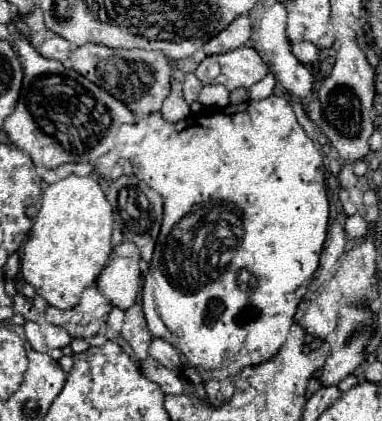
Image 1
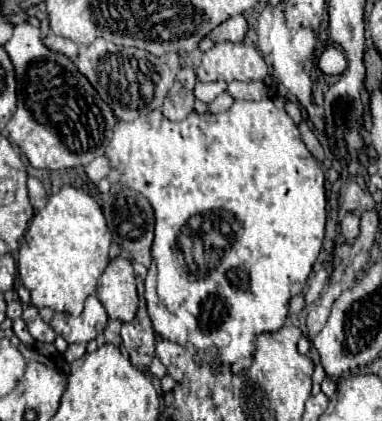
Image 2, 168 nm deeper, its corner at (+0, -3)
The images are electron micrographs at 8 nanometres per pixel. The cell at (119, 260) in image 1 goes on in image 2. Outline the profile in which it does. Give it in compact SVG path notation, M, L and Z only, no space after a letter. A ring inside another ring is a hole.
M115 257L109 261L97 283L97 299L103 303L109 321L133 321L137 313L137 287L129 259Z

